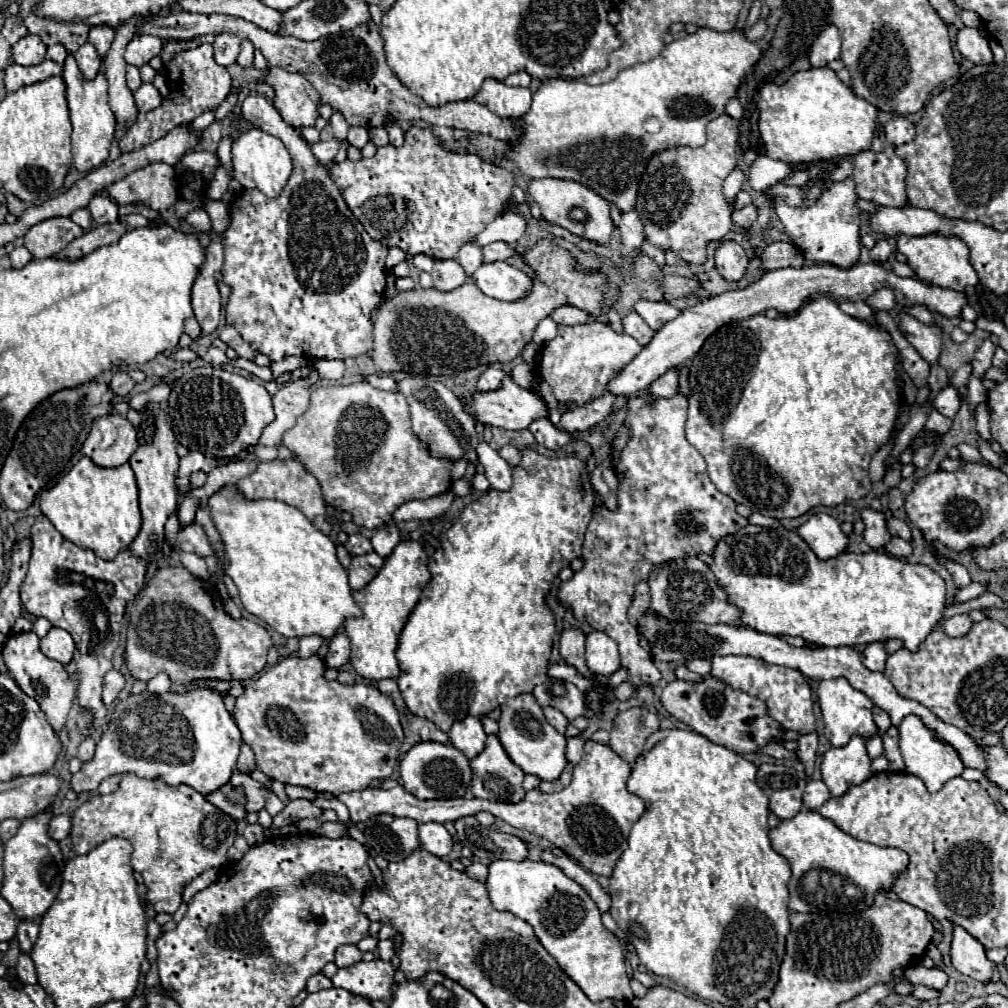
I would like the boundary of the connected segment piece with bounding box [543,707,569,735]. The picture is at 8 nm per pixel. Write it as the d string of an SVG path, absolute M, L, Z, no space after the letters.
M545 707L543 709L543 713L545 713L545 719L559 731L559 733L563 733L565 735L565 731L567 731L567 725L569 725L569 721L567 721L567 717L561 713L561 711L557 711L557 709L553 709L553 707Z

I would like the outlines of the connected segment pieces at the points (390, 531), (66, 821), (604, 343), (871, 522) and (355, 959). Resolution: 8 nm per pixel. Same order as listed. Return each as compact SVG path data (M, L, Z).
M387 525L383 529L377 529L377 533L371 537L371 545L373 545L373 551L381 557L387 557L395 545L401 541L401 535L399 535L399 529L395 525Z
M55 815L49 823L49 837L55 841L61 841L71 831L71 817L69 815Z
M599 321L577 327L559 327L559 335L541 351L539 377L549 383L555 399L565 403L565 411L571 411L605 395L609 379L613 379L621 367L629 365L641 353L641 349L643 345L633 341L633 337L619 335L609 325Z
M863 509L863 523L865 523L865 533L863 539L869 547L873 549L881 549L891 541L889 529L887 529L887 521L883 517L883 513L877 513L873 509Z
M341 945L337 949L335 965L337 967L351 967L353 963L359 963L361 957L363 957L363 953L357 949L357 945Z

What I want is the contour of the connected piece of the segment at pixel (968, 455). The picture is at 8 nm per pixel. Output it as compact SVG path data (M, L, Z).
M959 443L959 445L957 445L957 449L959 449L959 453L961 453L961 459L965 459L965 461L979 461L979 463L987 463L987 461L979 455L979 451L977 451L975 447L967 445L967 443Z

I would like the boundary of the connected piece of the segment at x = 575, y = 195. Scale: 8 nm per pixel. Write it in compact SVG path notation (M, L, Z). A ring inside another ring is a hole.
M547 177L547 179L533 179L529 185L529 195L541 207L543 219L547 223L561 225L571 233L585 237L589 241L597 241L601 245L609 243L609 237L615 227L609 217L609 203L605 203L605 199L601 199L601 195L597 195L591 187L585 187L583 183L569 181L569 179Z

